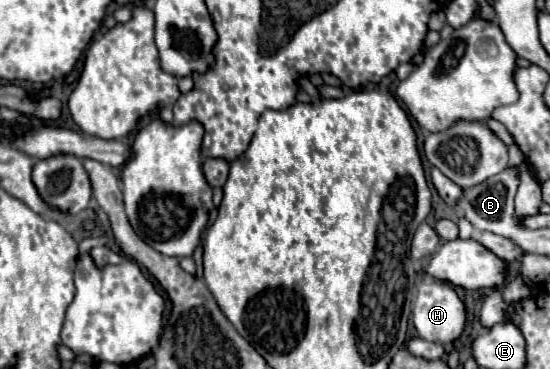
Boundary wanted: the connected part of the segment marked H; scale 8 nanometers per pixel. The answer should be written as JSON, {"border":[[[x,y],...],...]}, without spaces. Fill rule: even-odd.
{"border":[[[423,280],[417,292],[417,300],[413,306],[413,324],[417,328],[417,334],[423,340],[429,342],[439,342],[439,344],[449,344],[455,342],[463,330],[465,330],[465,322],[467,322],[467,310],[465,304],[461,302],[461,298],[457,296],[457,292],[453,290],[451,284],[445,282],[433,282],[433,280]]]}

